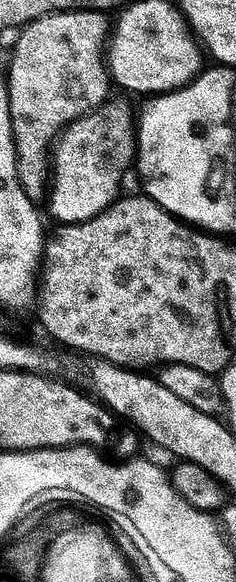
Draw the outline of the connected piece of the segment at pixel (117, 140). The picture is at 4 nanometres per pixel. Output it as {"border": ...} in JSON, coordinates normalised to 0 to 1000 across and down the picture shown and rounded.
{"border":[[[479,167],[428,182],[419,191],[314,208],[225,244],[186,244],[199,256],[220,253],[220,314],[212,337],[212,368],[250,387],[347,385],[449,363],[508,340],[517,320],[517,277],[534,271],[525,241],[525,175]]]}

